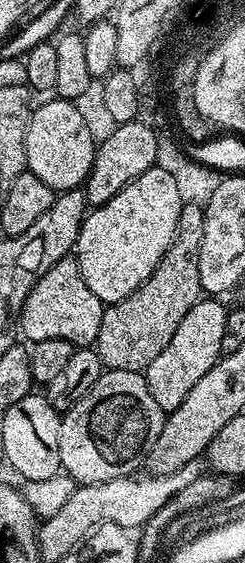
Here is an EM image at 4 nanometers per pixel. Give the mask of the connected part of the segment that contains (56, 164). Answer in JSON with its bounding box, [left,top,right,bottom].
[25,100,97,189]

